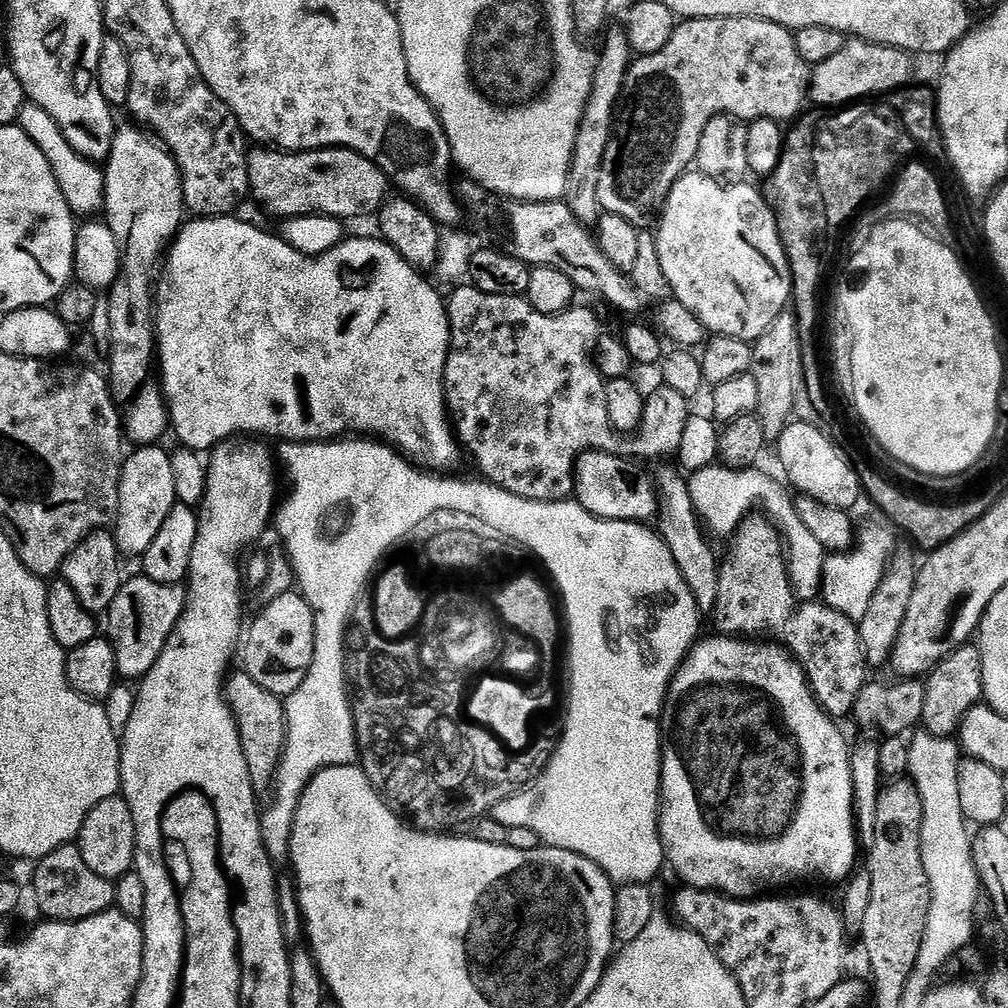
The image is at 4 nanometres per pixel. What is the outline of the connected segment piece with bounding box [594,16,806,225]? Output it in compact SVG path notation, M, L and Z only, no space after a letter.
M723 16L722 18L706 18L705 20L685 19L674 30L670 42L666 42L666 46L662 46L662 50L658 50L649 56L639 57L628 69L626 103L623 105L622 115L618 120L618 139L609 143L608 147L604 149L604 162L600 166L598 186L594 190L595 199L601 209L604 212L618 214L635 225L639 225L641 223L640 220L646 219L647 216L653 215L652 217L655 217L668 201L670 190L676 185L678 178L693 167L698 154L698 146L702 142L702 134L706 130L708 123L715 116L727 114L740 122L751 122L757 118L775 120L777 122L785 122L784 120L788 120L787 122L795 121L801 115L802 109L800 107L806 104L806 74L804 78L804 71L806 71L806 65L804 59L798 54L795 35L789 29L778 26L774 22L760 20L757 16L739 16L738 18Z

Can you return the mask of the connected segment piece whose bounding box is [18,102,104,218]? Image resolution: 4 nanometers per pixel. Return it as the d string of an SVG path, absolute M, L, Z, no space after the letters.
M25 103L24 109L20 111L18 126L35 142L38 150L42 150L46 162L50 162L50 170L54 170L54 178L73 214L80 218L83 216L92 218L95 217L92 216L95 212L96 215L103 213L104 173L101 165L78 154L78 150L74 150L74 146L70 146L70 142L66 142L58 122L54 122L54 118L50 118L50 114L46 114L46 110L42 110L34 103Z

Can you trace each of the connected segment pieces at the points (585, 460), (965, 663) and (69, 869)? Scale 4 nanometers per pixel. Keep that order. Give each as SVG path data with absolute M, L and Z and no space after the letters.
M612 450L583 452L576 460L576 487L578 503L599 520L631 520L648 522L658 512L658 488L644 472L639 472L628 460L615 456Z
M965 646L947 656L937 668L932 669L927 677L926 685L923 731L929 732L931 736L955 737L968 712L984 700L979 647Z
M65 846L54 850L39 861L35 868L36 877L32 880L32 888L36 891L36 904L44 915L41 917L75 922L109 911L116 904L117 885L102 878L102 874L94 874L94 870L90 870L79 847Z

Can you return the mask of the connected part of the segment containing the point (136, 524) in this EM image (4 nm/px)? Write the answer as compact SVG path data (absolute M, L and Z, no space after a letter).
M140 446L133 456L131 453L125 459L120 475L120 510L114 521L116 544L125 557L140 558L146 550L150 550L150 542L158 538L162 522L166 522L170 510L178 503L171 455L162 449L160 446Z

